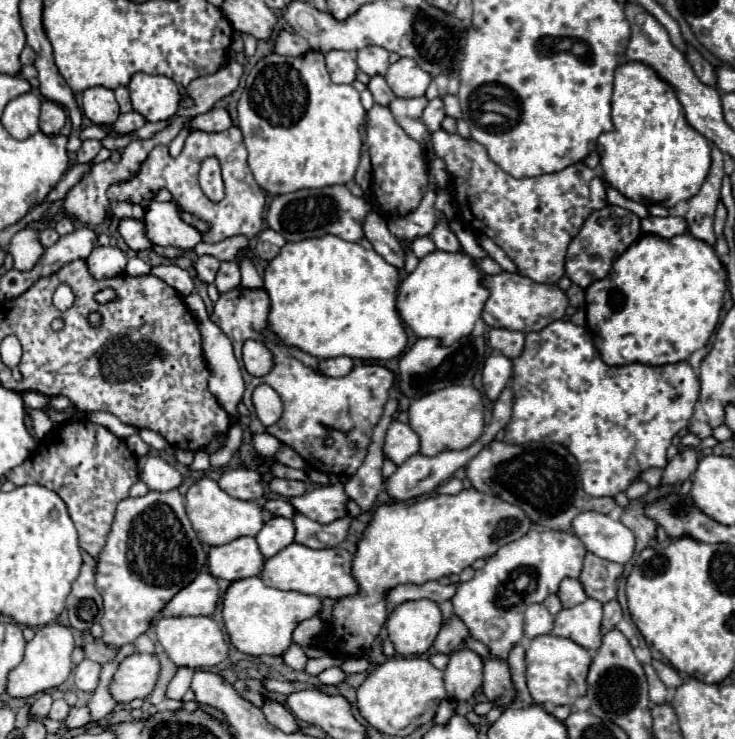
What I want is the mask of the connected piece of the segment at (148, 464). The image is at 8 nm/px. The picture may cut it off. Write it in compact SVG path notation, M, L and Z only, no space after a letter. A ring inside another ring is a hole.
M138 456L138 476L150 490L156 492L174 490L184 482L184 476L178 472L178 468L160 456Z

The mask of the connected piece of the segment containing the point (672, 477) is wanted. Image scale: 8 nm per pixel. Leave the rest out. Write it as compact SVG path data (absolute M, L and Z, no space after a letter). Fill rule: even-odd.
M684 448L668 462L668 466L662 474L662 484L682 484L684 480L688 480L694 474L696 466L698 466L696 450Z

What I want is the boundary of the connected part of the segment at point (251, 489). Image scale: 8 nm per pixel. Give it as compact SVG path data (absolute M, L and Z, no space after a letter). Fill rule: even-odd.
M238 468L238 470L224 472L218 484L224 492L240 500L260 500L264 496L264 486L258 470Z

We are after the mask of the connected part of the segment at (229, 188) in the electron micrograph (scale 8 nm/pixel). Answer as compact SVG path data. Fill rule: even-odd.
M232 126L232 128L228 128L224 132L216 132L216 134L192 132L186 138L186 144L184 144L180 156L176 156L176 158L168 156L166 146L156 146L148 154L148 158L144 160L140 174L134 180L128 180L120 186L110 186L108 198L110 200L132 200L132 202L138 202L140 206L146 206L152 198L152 164L154 164L154 190L160 190L162 186L168 188L172 192L172 196L176 198L176 202L184 210L194 212L202 220L210 222L210 226L218 226L218 230L210 230L208 234L204 234L204 242L220 242L220 240L226 240L230 236L240 236L240 234L246 238L254 238L260 234L262 222L264 222L266 194L256 184L256 180L248 168L246 148L242 142L242 132L238 128ZM206 156L216 156L220 160L220 166L222 166L222 178L226 184L226 198L218 204L212 204L204 196L204 192L200 190L200 184L198 184L198 168Z

